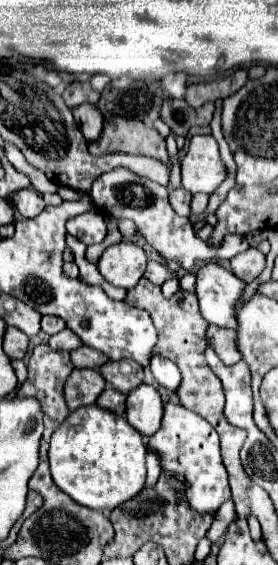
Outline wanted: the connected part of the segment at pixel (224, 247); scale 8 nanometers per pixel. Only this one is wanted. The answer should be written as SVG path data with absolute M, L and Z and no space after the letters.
M115 169L105 173L103 177L95 179L95 185L89 193L93 197L95 207L113 217L113 219L131 219L137 223L139 231L143 233L145 241L157 251L161 253L165 259L177 261L185 271L193 273L197 271L201 265L207 263L217 263L223 259L231 259L237 253L243 253L249 249L249 243L245 237L241 235L225 235L225 239L219 245L209 245L203 243L197 235L195 229L191 227L187 217L181 217L173 211L169 199L167 199L167 189L163 185L155 185L153 181L147 181L143 177L135 177L135 173L127 171L127 169Z

